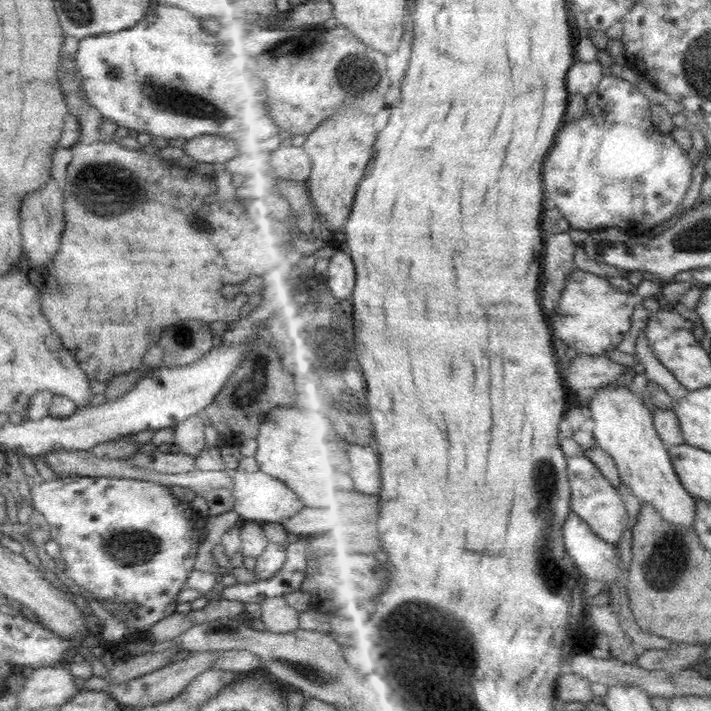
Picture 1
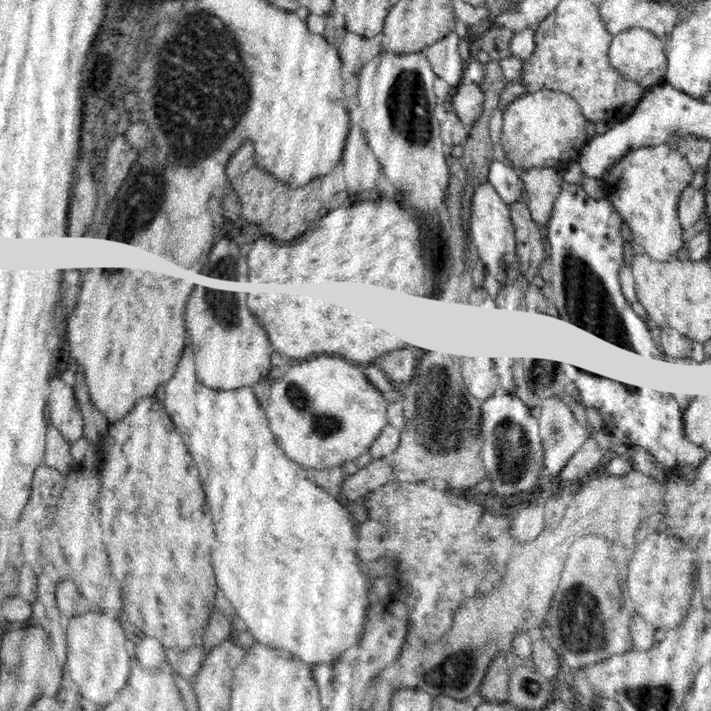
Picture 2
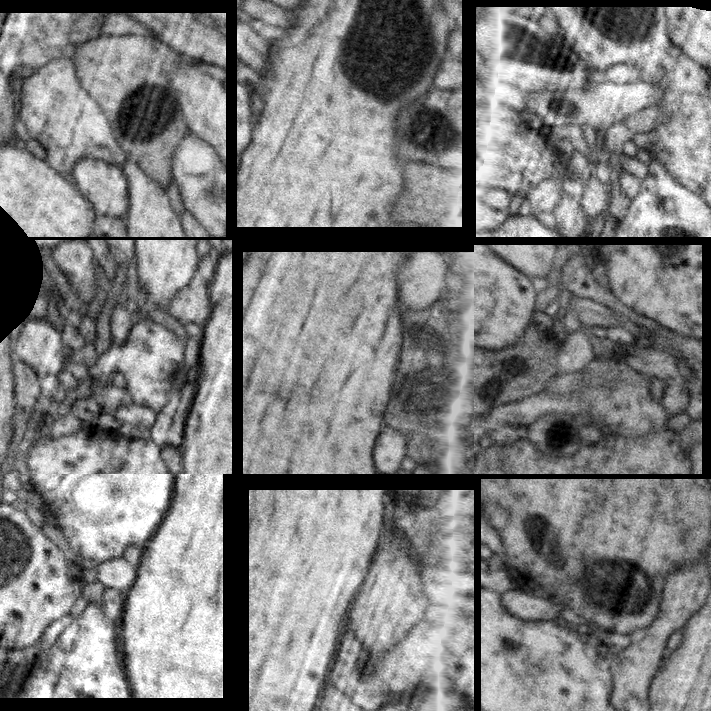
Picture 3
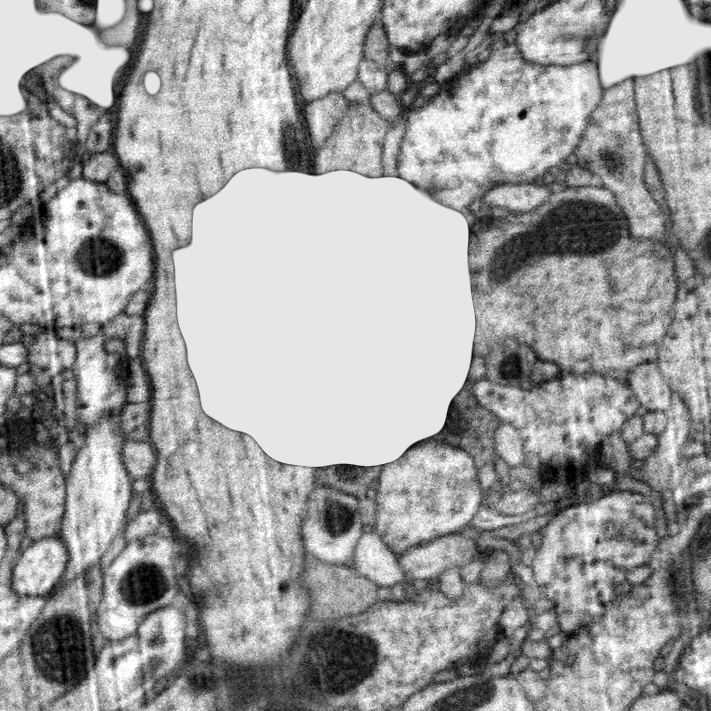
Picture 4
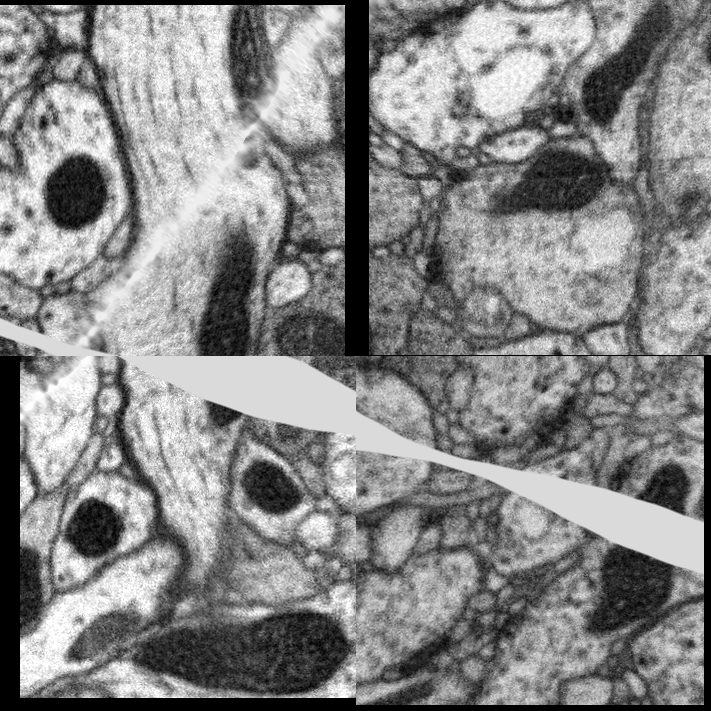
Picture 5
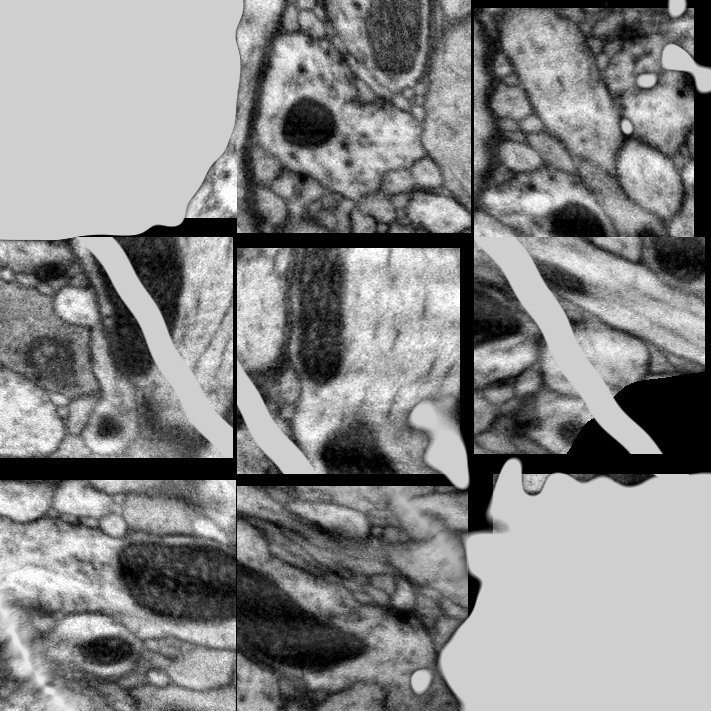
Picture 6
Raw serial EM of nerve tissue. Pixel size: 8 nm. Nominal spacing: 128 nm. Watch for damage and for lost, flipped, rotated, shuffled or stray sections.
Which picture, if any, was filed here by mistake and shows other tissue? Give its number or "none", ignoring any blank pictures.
2

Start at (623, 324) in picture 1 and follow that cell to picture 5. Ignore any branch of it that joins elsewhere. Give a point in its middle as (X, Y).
(61, 317)

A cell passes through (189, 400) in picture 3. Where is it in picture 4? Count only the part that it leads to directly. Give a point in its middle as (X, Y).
(127, 327)

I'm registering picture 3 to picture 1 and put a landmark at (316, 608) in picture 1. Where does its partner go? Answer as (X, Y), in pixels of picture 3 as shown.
(517, 115)

